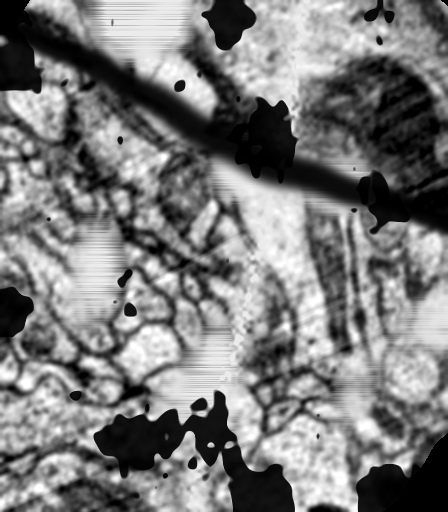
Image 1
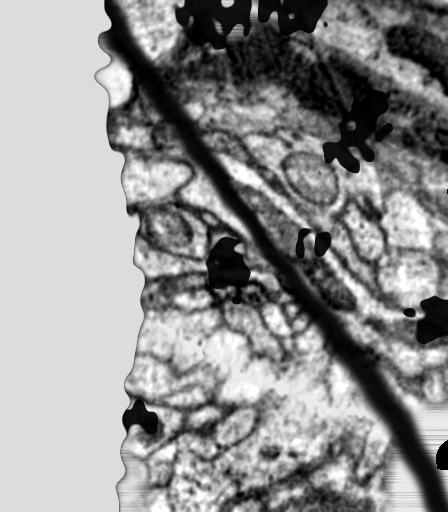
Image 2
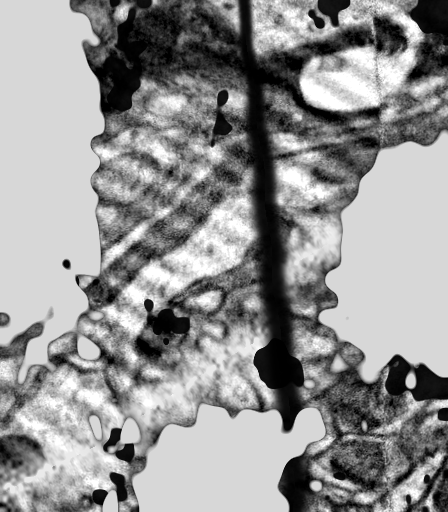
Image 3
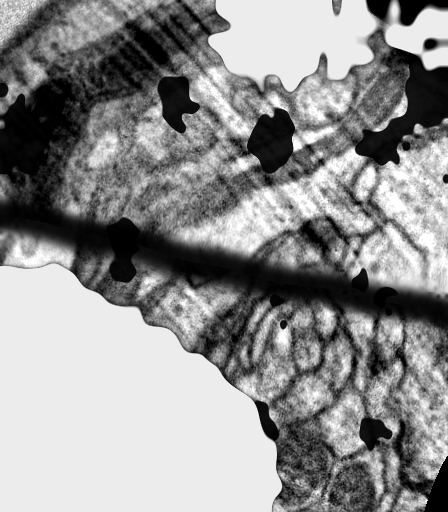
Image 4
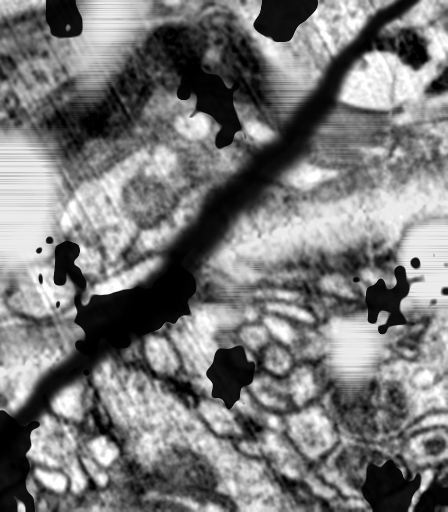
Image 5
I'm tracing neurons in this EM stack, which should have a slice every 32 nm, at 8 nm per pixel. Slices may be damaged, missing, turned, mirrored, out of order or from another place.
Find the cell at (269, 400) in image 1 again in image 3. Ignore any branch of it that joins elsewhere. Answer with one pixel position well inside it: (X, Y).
(151, 371)

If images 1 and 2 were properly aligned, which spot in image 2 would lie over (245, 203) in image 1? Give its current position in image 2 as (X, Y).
(221, 213)

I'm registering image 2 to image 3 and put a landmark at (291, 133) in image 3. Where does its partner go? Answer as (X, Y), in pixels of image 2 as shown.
(141, 128)

